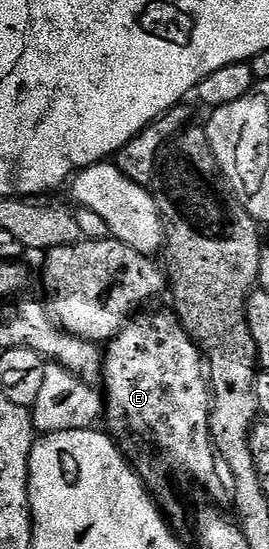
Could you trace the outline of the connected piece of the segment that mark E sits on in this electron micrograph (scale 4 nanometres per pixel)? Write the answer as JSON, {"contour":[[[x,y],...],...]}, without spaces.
{"contour":[[[177,313],[142,314],[126,323],[124,329],[113,338],[104,350],[104,422],[109,433],[127,451],[143,446],[136,458],[136,469],[142,475],[142,481],[152,491],[153,497],[160,503],[161,509],[171,519],[182,514],[182,506],[174,495],[168,479],[162,475],[162,466],[154,462],[153,446],[159,446],[166,457],[166,466],[178,474],[187,474],[198,482],[210,486],[220,474],[220,459],[214,448],[210,435],[210,412],[212,399],[210,397],[210,379],[204,365],[202,351],[190,338],[190,333],[182,327]]]}

